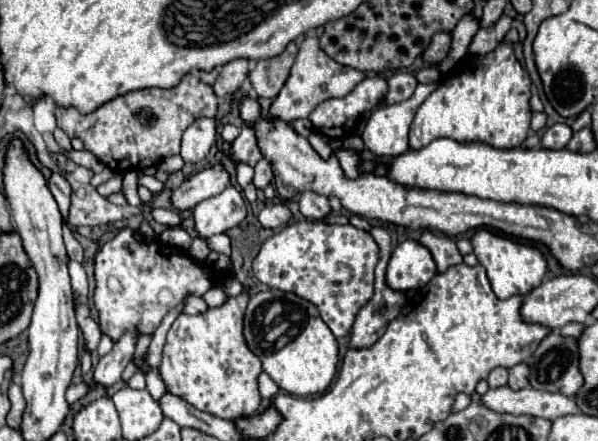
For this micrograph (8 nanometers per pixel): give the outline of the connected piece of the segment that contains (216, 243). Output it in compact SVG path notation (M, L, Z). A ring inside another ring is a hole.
M195 230L195 234L193 234L191 238L201 238L201 240L205 240L207 246L209 246L211 250L215 250L215 252L223 252L223 254L227 254L227 256L229 256L229 252L231 252L231 242L229 242L229 236L227 236L227 234L217 234L217 236L205 238L205 236L199 236L197 230Z

